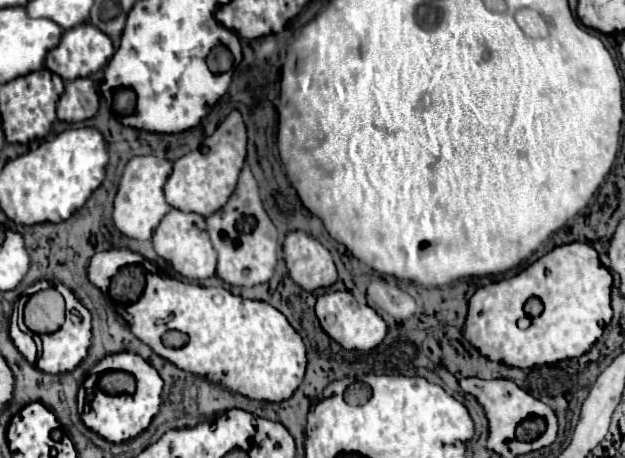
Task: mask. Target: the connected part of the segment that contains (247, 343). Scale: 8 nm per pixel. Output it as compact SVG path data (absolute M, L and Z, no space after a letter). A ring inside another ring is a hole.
M110 249L92 255L88 277L102 293L108 291L108 281L112 279L108 291L110 297L116 303L126 305L118 315L120 321L128 325L138 339L150 345L154 353L184 371L206 377L208 381L228 387L250 399L274 403L292 397L304 379L306 349L302 337L288 323L288 319L268 303L244 301L222 287L202 287L164 277L150 261L140 259L130 249ZM136 261L142 261L138 265L142 265L146 271L146 287L144 273L126 267L136 265ZM168 329L188 333L190 341L182 349L166 349L160 337Z

